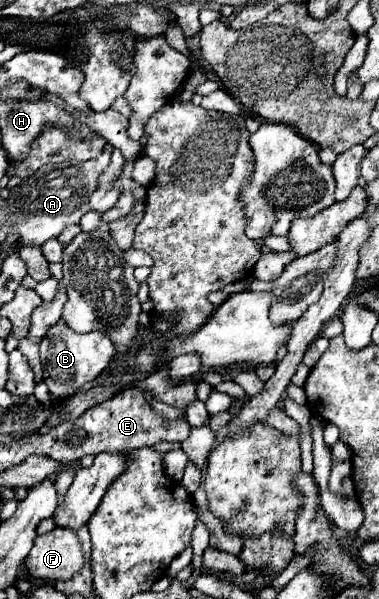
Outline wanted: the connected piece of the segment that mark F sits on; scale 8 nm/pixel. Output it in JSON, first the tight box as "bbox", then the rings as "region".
{"bbox":[25,528,85,582],"region":[[[55,528],[35,538],[35,544],[25,558],[25,568],[31,576],[59,582],[71,580],[85,566],[79,536],[69,528]]]}

